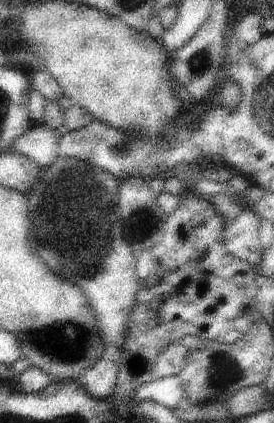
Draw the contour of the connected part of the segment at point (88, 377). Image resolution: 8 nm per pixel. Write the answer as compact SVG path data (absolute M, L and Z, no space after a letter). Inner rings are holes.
M99 359L93 367L85 369L78 382L93 397L110 400L115 393L118 380L118 367L116 362L108 359Z

